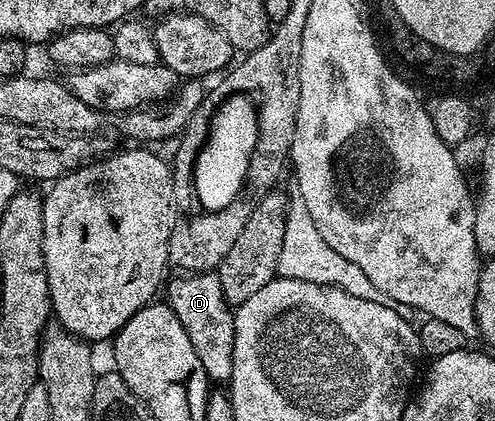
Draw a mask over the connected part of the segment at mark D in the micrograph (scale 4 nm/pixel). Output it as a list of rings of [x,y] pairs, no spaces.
[[[216,272],[177,275],[177,278],[171,281],[168,282],[170,285],[167,304],[171,307],[171,311],[175,311],[175,319],[183,323],[183,331],[187,331],[187,336],[191,338],[191,347],[195,347],[195,355],[199,355],[199,363],[203,363],[203,371],[210,382],[228,382],[233,370],[234,310],[224,297]]]

